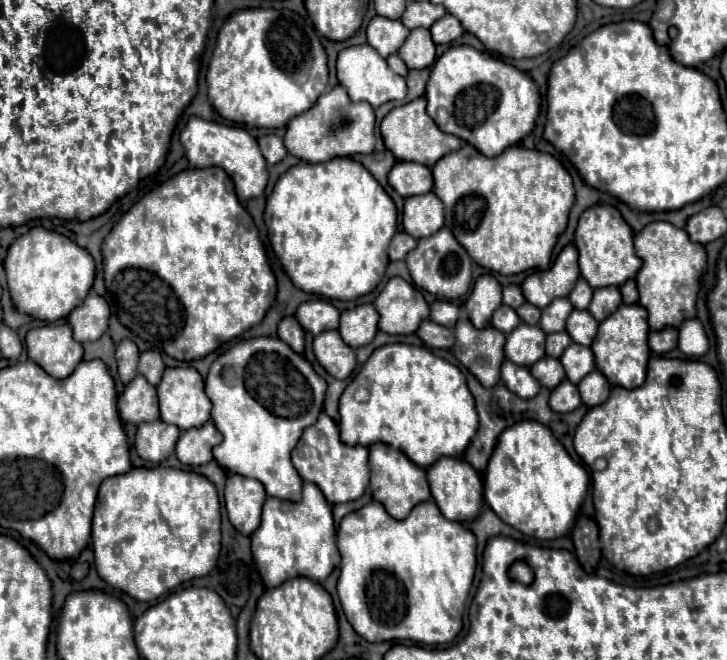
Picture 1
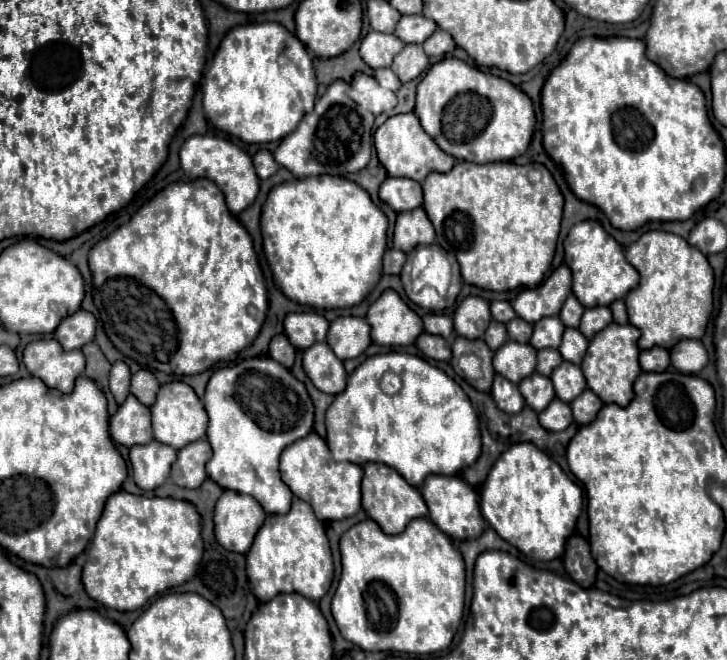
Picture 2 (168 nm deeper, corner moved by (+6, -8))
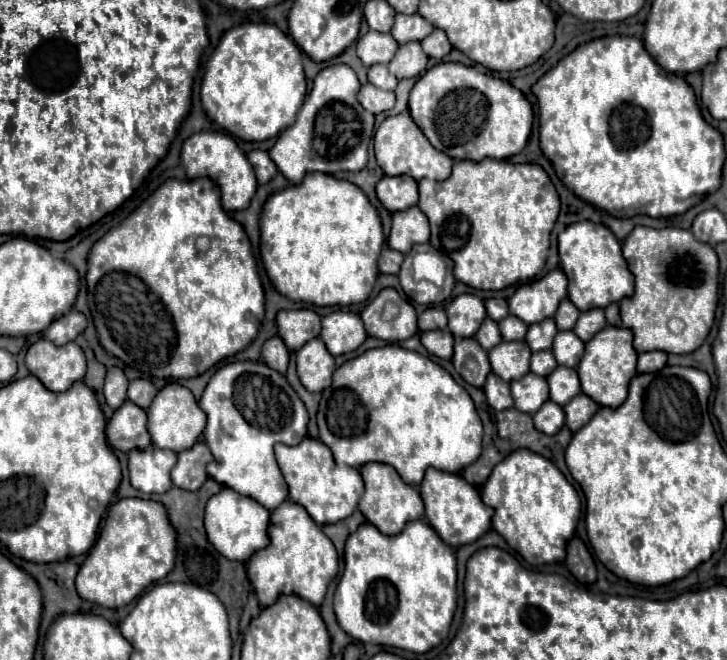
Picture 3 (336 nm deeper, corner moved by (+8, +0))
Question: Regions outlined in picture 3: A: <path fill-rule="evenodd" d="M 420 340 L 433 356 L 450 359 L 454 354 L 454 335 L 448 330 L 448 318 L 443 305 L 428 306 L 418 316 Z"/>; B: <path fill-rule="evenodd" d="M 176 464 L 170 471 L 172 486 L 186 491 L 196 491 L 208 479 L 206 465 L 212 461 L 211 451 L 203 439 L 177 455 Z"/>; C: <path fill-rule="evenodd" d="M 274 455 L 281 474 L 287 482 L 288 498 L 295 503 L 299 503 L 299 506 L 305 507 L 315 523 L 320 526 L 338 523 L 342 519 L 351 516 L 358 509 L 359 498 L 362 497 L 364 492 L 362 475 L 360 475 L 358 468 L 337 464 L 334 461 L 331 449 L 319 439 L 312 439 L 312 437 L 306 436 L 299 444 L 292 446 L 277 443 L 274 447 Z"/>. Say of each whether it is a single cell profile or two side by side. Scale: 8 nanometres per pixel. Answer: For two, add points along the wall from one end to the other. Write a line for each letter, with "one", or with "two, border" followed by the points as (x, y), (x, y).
A: two, border (447, 330), (437, 328), (420, 332)
B: one
C: one

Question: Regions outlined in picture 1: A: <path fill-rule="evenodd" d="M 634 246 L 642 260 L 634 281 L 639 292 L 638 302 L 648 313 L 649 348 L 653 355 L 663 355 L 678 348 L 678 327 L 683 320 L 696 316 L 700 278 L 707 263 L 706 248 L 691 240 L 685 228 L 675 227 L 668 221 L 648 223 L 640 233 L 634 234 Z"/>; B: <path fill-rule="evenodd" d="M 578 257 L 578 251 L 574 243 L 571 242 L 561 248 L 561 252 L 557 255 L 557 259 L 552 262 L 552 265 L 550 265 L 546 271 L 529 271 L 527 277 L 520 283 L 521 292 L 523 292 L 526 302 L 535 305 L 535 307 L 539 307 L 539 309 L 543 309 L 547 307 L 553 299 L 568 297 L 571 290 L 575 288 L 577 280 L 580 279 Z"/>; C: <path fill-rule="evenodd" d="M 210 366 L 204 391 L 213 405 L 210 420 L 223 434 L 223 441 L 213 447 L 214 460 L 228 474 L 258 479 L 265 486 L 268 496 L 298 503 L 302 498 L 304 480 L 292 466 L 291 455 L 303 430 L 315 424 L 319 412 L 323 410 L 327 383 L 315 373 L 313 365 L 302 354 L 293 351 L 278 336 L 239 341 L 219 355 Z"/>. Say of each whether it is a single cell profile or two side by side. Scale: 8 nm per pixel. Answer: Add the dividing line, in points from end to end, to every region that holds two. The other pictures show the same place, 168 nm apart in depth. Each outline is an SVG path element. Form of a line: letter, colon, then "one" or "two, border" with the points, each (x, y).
A: two, border (677, 328), (668, 325), (660, 329), (650, 330)
B: one
C: one

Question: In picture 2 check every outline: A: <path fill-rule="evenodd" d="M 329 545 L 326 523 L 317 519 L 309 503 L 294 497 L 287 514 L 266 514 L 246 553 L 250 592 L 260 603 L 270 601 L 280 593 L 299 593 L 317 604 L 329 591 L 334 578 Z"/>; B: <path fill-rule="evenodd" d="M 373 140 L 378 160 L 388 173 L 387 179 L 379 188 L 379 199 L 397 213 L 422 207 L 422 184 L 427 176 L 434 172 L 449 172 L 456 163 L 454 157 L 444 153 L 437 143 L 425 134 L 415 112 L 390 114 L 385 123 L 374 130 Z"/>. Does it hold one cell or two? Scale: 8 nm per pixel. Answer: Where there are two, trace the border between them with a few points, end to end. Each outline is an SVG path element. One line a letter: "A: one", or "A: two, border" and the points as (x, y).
A: one
B: two, border (388, 177), (404, 176), (413, 178), (421, 184)

